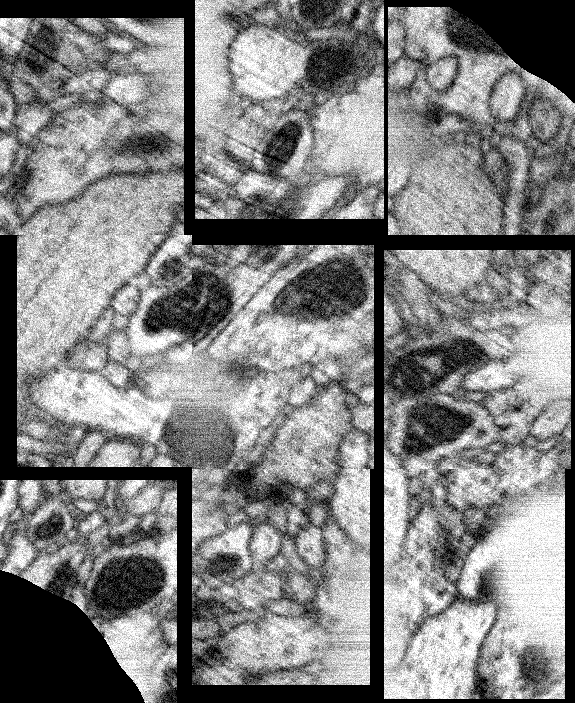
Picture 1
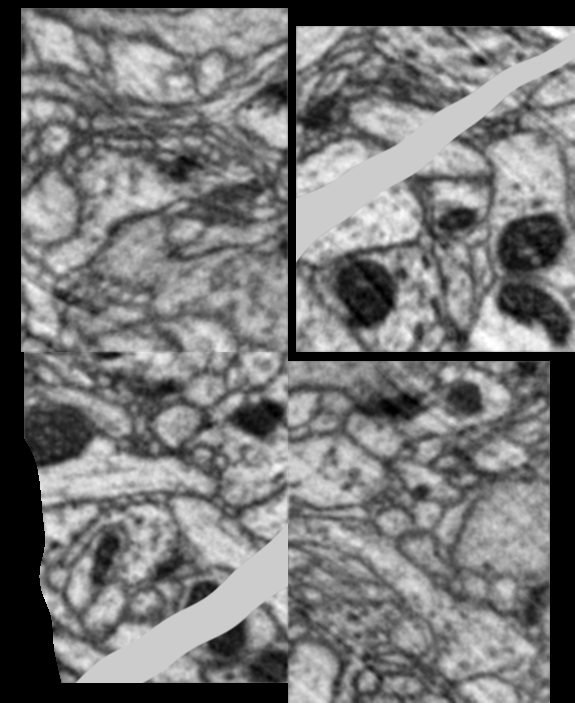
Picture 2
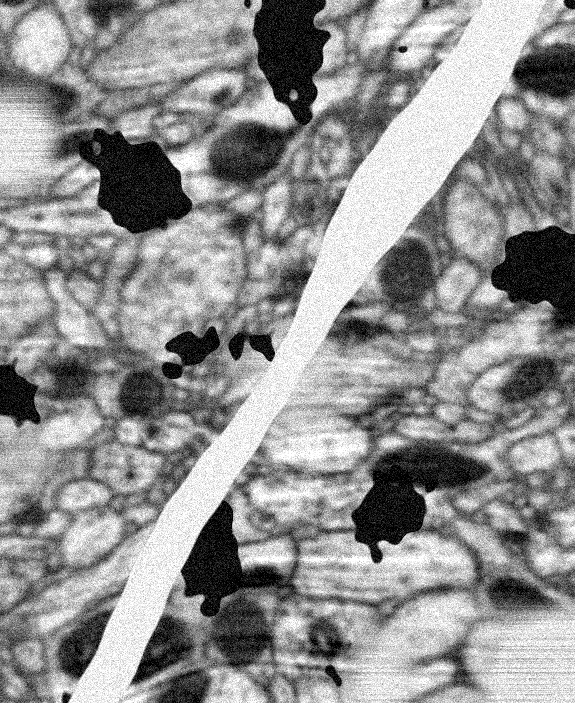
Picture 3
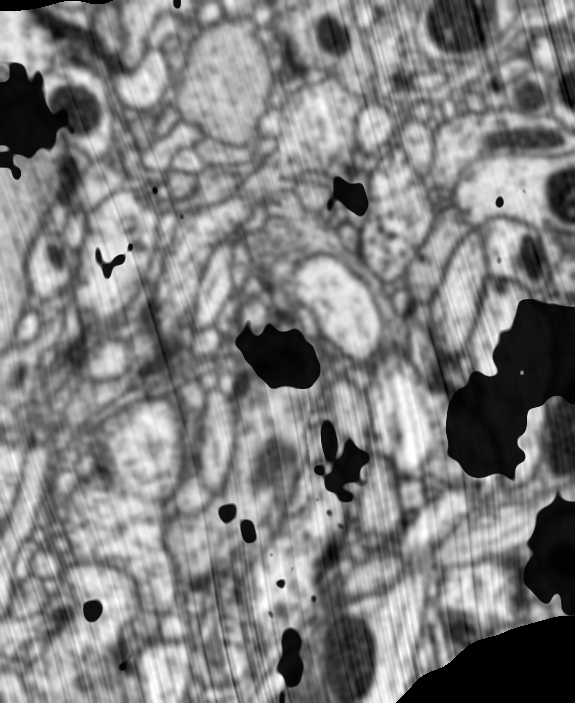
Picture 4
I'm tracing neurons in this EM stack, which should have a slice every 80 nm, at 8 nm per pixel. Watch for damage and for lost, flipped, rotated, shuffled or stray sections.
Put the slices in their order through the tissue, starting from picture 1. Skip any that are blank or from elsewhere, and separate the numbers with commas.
1, 3, 2, 4

